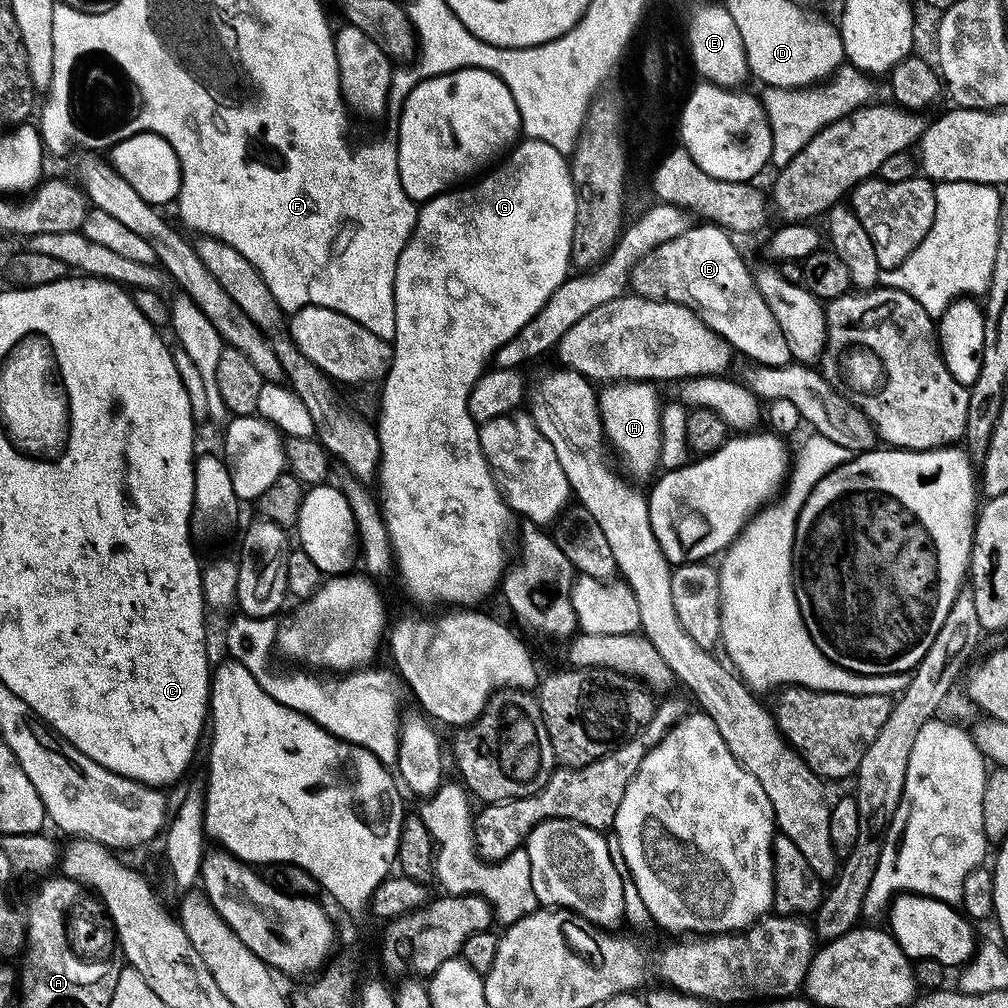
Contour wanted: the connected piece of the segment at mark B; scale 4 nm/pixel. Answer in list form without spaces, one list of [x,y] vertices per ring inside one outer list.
[[[700,222],[677,239],[659,244],[632,267],[630,288],[637,296],[651,300],[669,300],[675,304],[687,304],[703,314],[704,325],[714,330],[737,353],[749,356],[756,366],[783,368],[792,360],[790,346],[782,338],[770,306],[756,289],[753,273],[748,272],[736,244],[725,229],[711,223]]]

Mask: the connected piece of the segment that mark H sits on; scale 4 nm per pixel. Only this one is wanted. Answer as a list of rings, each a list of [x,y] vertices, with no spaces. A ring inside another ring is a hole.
[[[612,382],[601,387],[598,392],[600,421],[604,423],[607,443],[611,447],[612,444],[616,447],[616,452],[624,463],[623,471],[637,481],[646,479],[660,464],[662,400],[656,397],[656,392],[652,388],[655,387],[648,382]],[[628,400],[636,401],[628,404]]]

